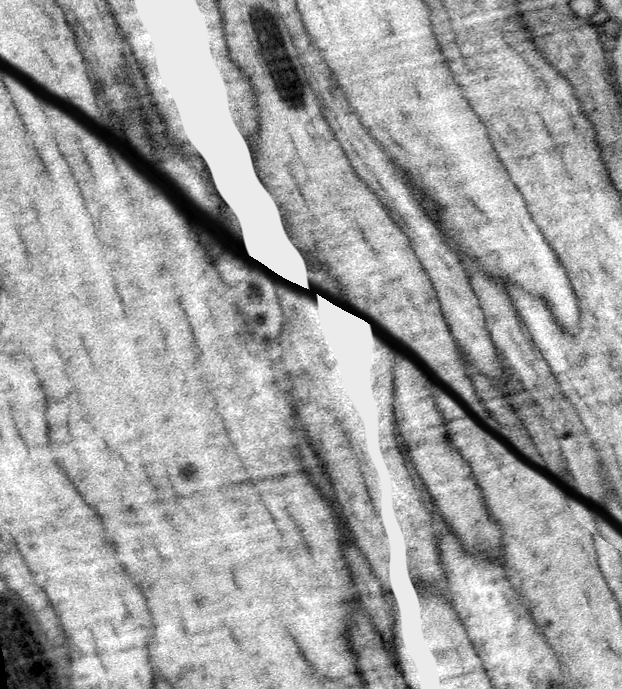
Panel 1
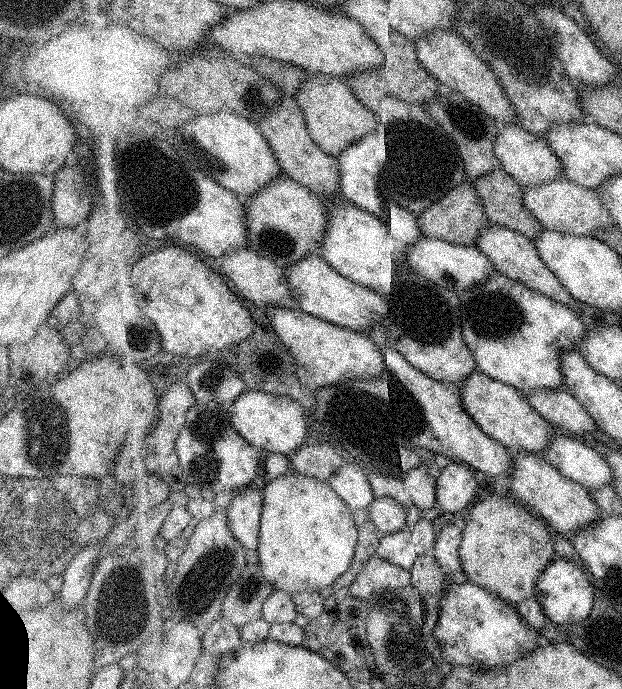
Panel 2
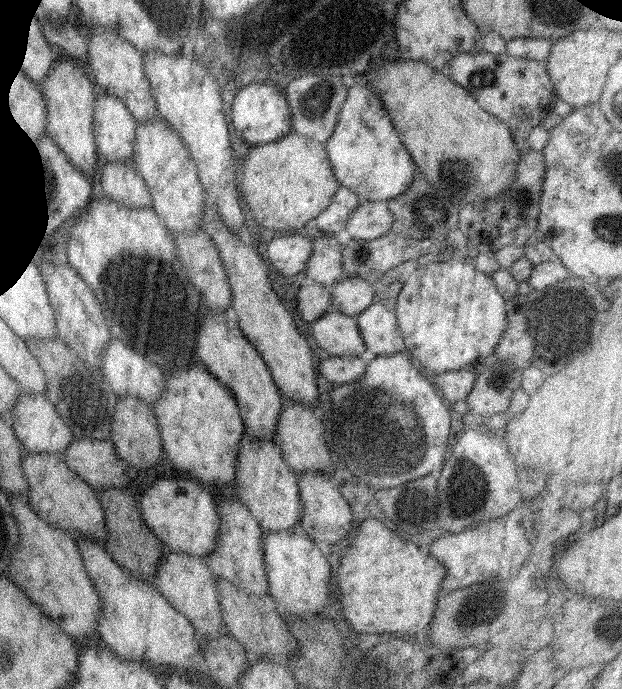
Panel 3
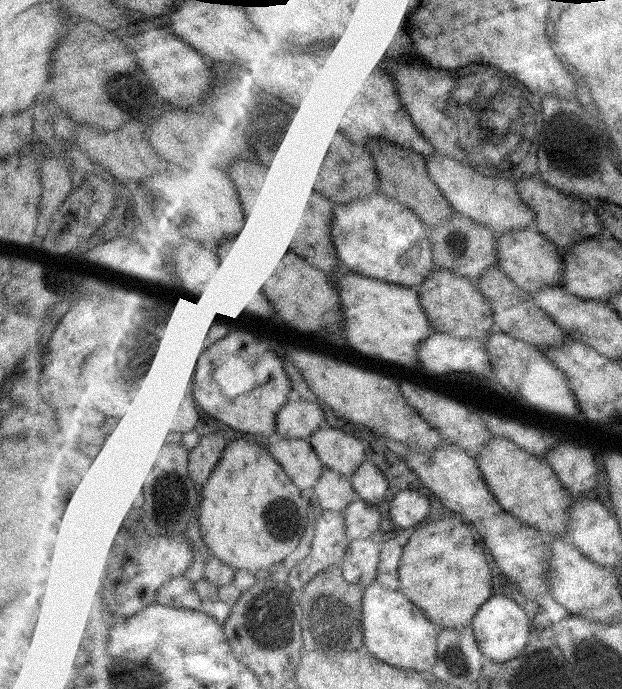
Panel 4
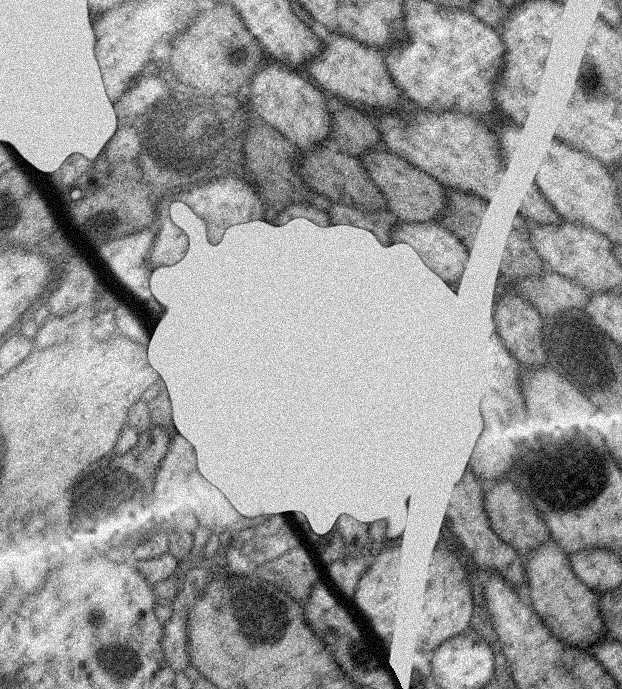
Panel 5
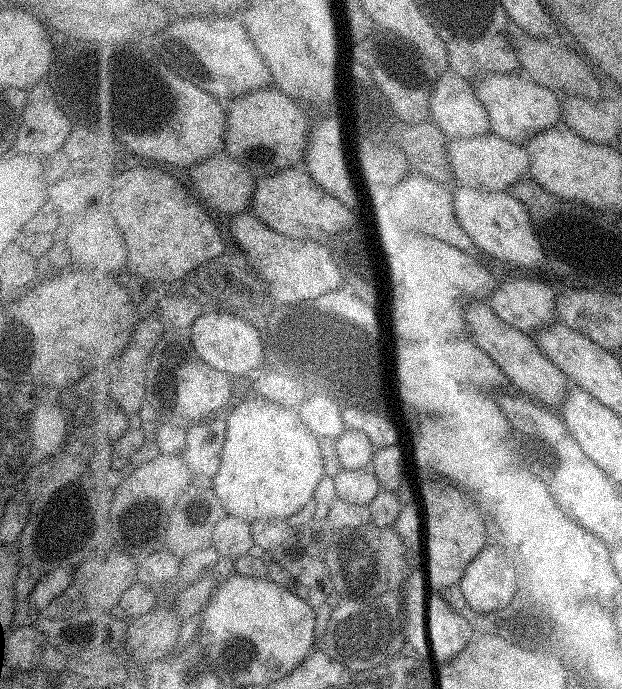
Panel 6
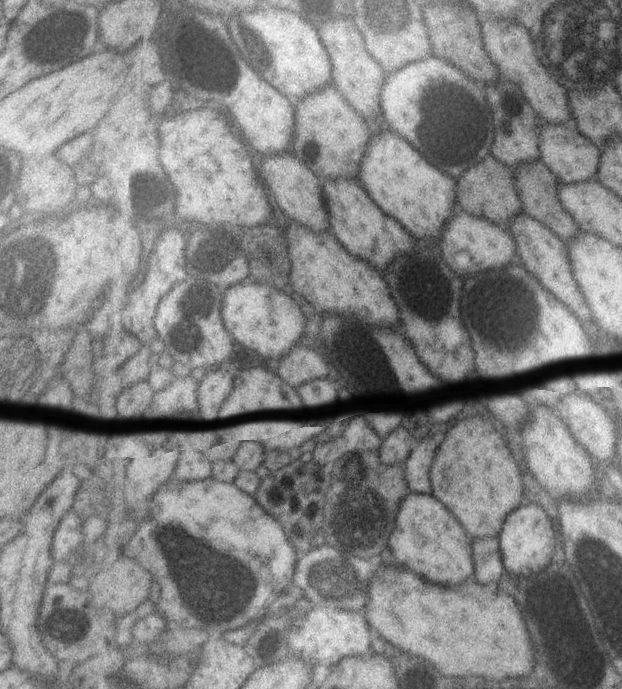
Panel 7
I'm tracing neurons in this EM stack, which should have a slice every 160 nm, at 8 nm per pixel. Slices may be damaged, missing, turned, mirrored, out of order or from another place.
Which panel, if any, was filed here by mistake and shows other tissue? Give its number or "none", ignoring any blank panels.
1

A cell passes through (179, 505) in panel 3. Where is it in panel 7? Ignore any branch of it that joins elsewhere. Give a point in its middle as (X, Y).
(446, 115)

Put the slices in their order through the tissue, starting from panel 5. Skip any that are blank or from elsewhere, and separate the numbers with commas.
5, 3, 4, 7, 2, 6

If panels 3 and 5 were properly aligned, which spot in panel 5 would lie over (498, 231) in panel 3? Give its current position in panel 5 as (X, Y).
(211, 582)

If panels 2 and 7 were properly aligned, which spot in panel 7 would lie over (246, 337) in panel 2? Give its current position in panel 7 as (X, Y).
(245, 227)

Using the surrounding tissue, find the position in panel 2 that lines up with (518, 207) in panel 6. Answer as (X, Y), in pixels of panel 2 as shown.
(574, 237)

